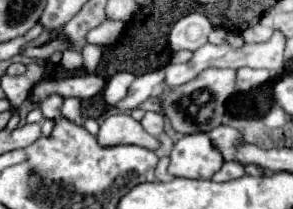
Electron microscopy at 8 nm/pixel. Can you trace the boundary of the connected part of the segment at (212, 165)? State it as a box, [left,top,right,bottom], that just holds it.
[169,134,223,180]

